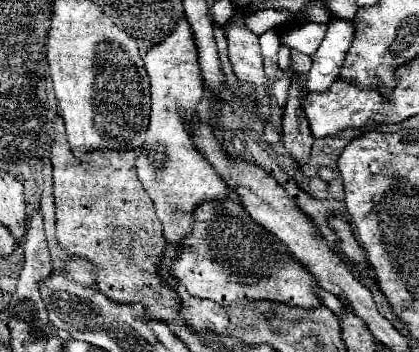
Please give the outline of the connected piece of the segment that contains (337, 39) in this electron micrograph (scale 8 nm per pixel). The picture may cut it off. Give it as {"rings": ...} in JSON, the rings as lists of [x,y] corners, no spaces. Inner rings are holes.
{"rings":[[[331,20],[329,30],[319,46],[319,50],[311,56],[313,66],[307,74],[307,88],[315,92],[323,92],[329,88],[329,82],[339,78],[339,70],[343,66],[343,58],[353,42],[355,24],[353,20]]]}

